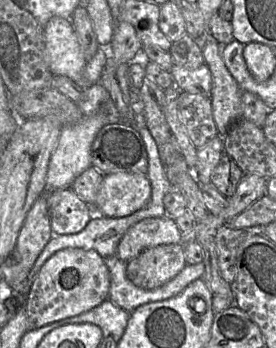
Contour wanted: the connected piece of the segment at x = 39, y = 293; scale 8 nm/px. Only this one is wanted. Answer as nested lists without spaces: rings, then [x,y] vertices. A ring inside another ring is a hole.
[[[66,248],[45,261],[36,274],[26,300],[27,330],[74,317],[100,305],[109,296],[110,273],[95,250]]]

